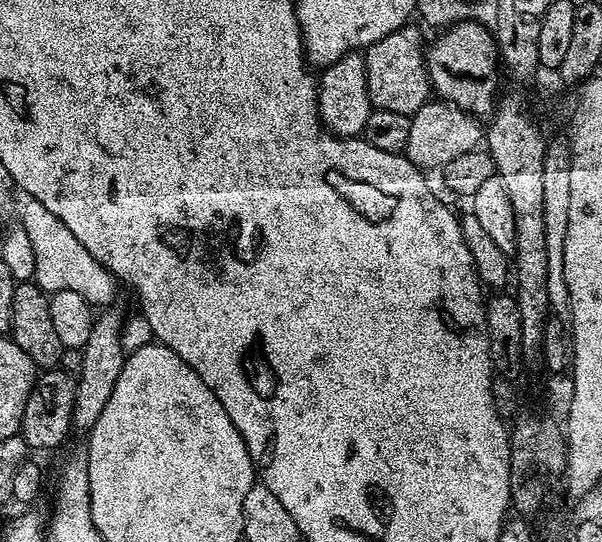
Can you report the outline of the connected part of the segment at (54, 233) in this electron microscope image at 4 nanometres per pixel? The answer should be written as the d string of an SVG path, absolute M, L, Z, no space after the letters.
M29 199L27 203L26 231L30 246L34 246L34 283L49 294L73 292L82 294L82 298L86 298L86 302L93 306L111 305L108 303L115 298L116 288L118 289L114 277L92 257L90 250L82 246L82 242L78 242L78 238L74 238L74 234L70 234L70 230L66 230L66 226L62 226L62 222L58 222L58 218L54 218L54 214L50 214L50 210L46 210L46 206L42 206L42 202Z

